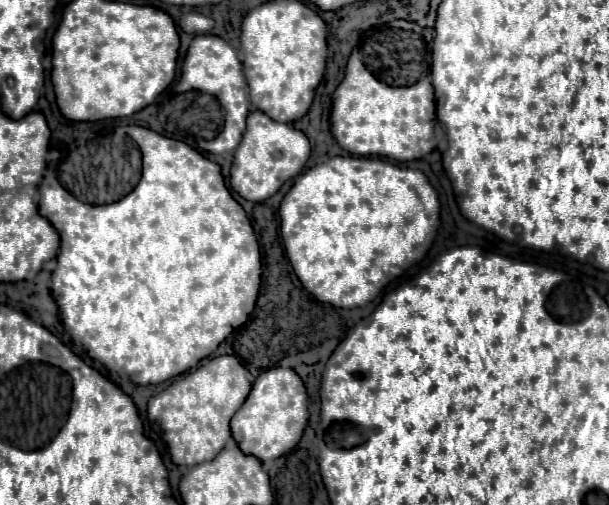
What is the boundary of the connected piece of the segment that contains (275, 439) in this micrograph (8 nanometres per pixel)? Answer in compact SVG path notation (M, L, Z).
M274 367L262 373L244 401L244 405L232 417L232 435L238 447L246 455L254 455L260 461L276 459L288 451L292 451L308 423L308 393L294 369Z

